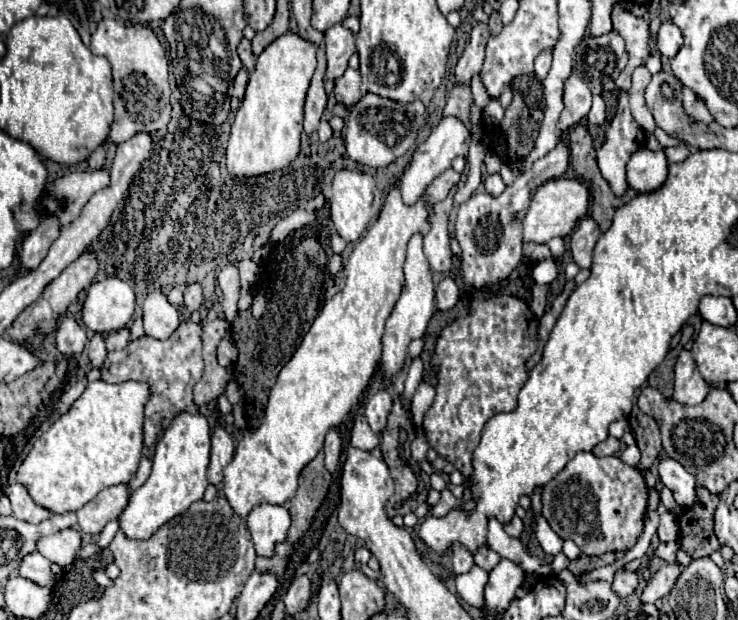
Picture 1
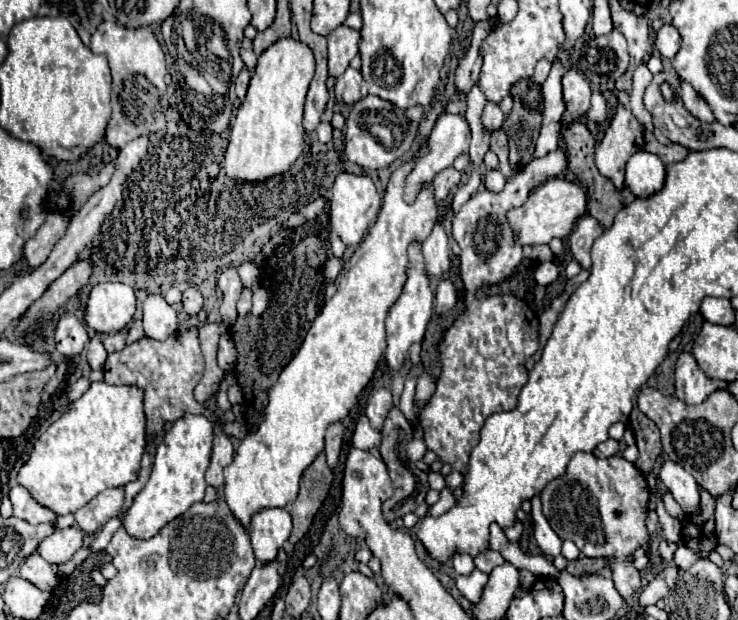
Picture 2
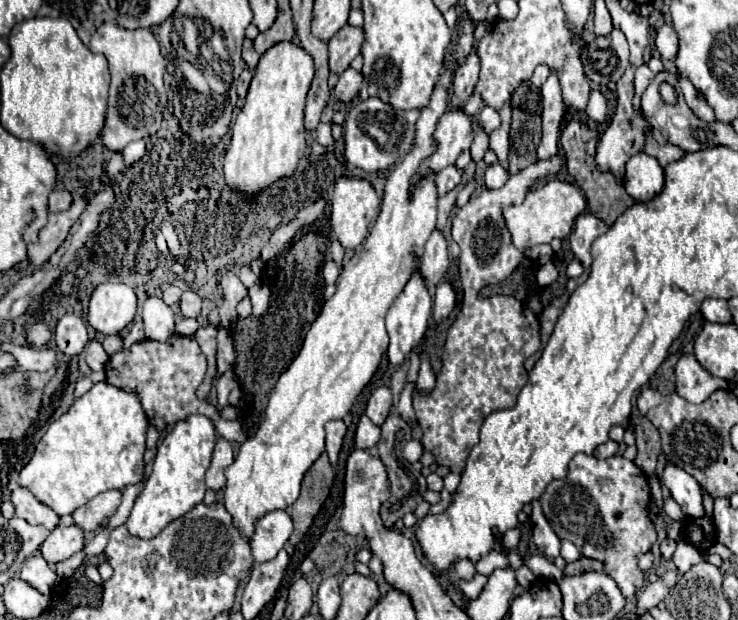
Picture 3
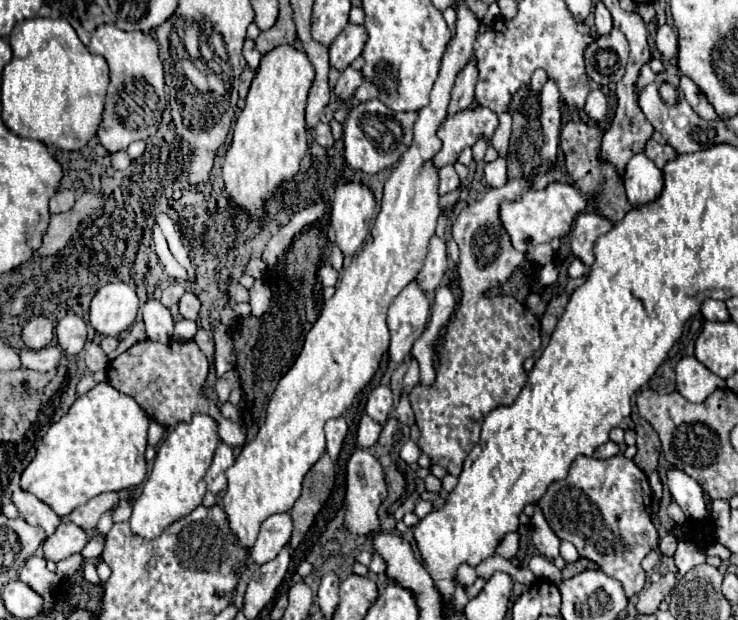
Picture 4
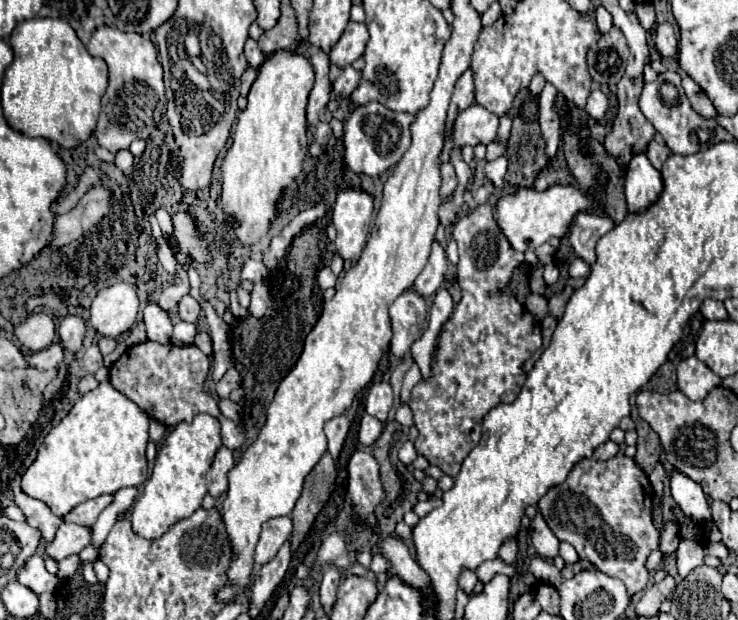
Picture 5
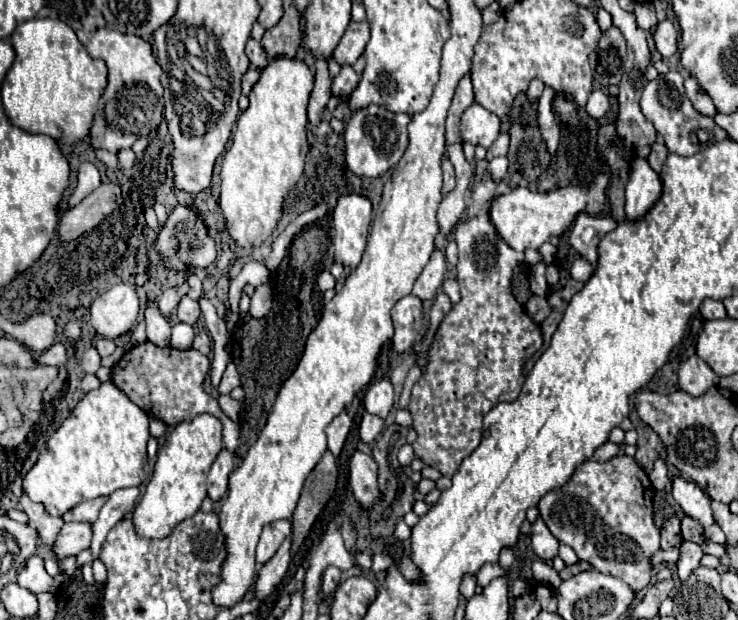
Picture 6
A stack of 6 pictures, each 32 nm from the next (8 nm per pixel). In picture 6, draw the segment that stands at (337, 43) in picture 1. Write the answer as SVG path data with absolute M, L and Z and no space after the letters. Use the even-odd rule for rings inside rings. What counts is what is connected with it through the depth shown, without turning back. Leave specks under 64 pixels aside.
M350 22L340 44L332 52L332 60L336 60L340 66L354 64L364 54L368 40L370 40L368 22Z

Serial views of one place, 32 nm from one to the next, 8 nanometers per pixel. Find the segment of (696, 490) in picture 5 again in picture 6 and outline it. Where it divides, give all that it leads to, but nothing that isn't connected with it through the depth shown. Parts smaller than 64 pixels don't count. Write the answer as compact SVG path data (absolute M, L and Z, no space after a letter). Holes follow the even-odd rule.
M676 476L672 480L672 496L680 504L686 516L694 518L702 526L714 524L712 508L710 508L710 498L704 494L704 490L698 484L692 484L690 480Z

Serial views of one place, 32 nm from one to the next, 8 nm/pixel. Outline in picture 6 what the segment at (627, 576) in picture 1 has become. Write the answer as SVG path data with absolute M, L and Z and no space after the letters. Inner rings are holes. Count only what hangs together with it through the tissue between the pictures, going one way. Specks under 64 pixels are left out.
M620 454L608 462L584 460L568 484L548 492L538 510L550 532L572 546L580 560L590 562L602 574L622 578L632 592L650 584L650 556L660 550L660 530L652 520L652 484L634 458Z

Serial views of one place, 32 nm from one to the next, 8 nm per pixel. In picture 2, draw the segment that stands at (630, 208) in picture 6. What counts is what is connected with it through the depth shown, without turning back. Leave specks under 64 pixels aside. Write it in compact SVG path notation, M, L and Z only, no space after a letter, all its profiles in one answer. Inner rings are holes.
M640 150L626 164L626 188L634 196L652 196L664 186L666 166L658 154Z

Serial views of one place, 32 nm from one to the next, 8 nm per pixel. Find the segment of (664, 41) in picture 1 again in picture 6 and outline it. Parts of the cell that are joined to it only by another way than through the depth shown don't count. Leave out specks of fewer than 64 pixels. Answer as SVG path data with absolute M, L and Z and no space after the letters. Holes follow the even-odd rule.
M666 18L656 26L654 44L656 50L662 54L662 58L670 58L678 52L678 30L670 18Z

